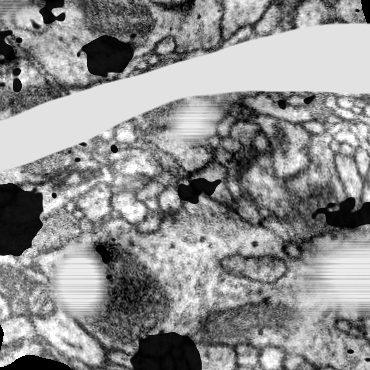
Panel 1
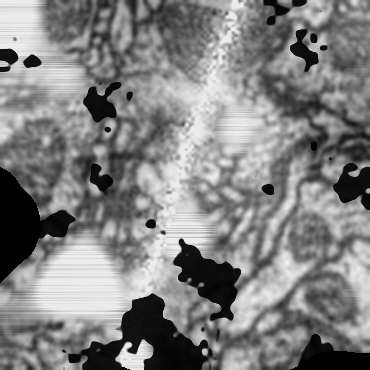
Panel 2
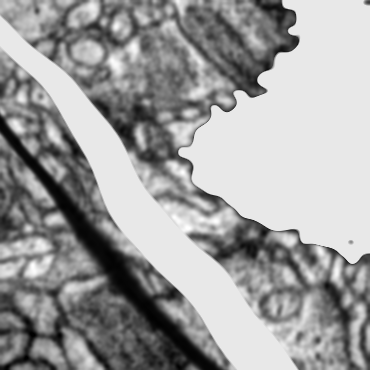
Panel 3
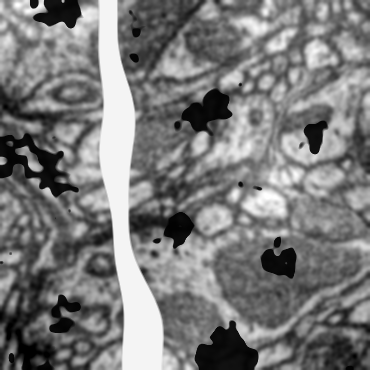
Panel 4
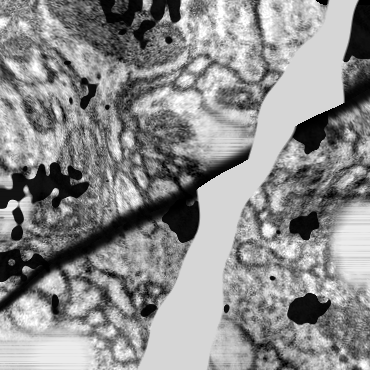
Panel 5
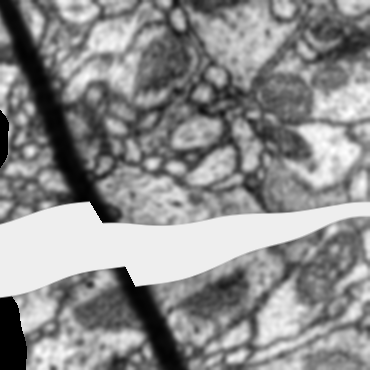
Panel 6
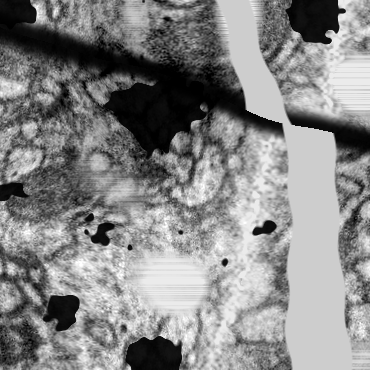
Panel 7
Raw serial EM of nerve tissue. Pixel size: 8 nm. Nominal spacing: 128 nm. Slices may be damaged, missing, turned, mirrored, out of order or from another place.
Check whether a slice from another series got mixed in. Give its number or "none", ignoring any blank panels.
2

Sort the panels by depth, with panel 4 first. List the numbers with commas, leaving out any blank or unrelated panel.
4, 3, 1, 6, 5, 7

